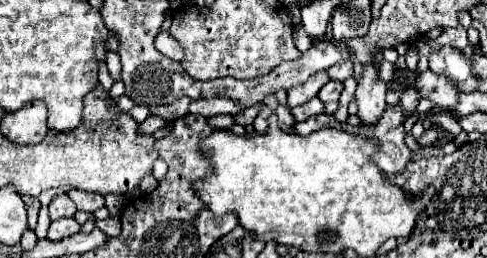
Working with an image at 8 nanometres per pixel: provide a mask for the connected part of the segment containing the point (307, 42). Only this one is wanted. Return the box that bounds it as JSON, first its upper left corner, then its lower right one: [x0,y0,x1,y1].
[293,25,312,52]

